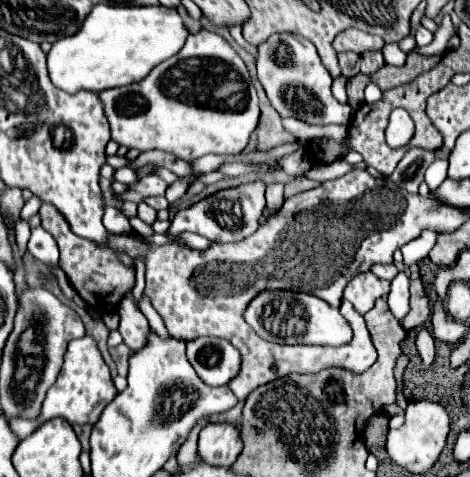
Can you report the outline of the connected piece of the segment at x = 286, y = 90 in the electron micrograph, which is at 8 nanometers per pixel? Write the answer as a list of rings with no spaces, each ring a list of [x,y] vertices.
[[[274,34],[264,44],[258,46],[258,80],[262,82],[272,108],[282,116],[292,116],[308,124],[348,124],[352,118],[352,108],[340,104],[332,92],[332,78],[322,66],[316,46],[296,34]]]

